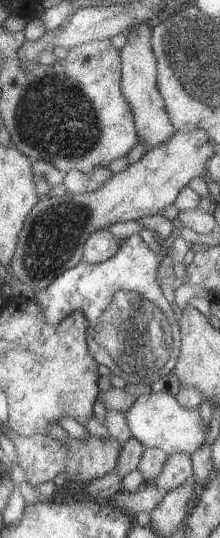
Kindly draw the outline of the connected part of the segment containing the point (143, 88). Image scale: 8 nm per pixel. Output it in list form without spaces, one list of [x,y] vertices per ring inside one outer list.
[[[141,22],[141,25],[131,29],[123,49],[120,49],[119,52],[121,97],[127,101],[129,113],[133,115],[133,127],[137,133],[137,141],[143,141],[146,150],[165,143],[174,132],[169,116],[165,113],[164,101],[157,91],[155,57],[153,57],[149,39],[151,39],[151,29],[147,24]]]

